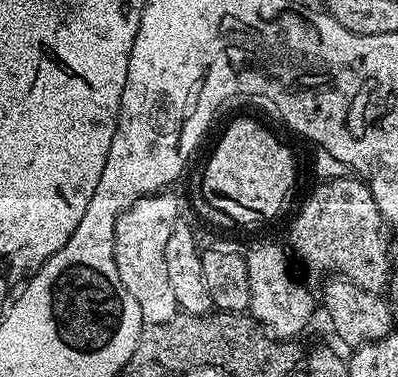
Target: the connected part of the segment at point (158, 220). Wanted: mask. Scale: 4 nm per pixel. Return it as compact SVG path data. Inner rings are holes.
M166 190L139 198L130 208L123 210L115 222L115 266L123 286L127 286L131 298L135 298L135 303L139 305L143 325L171 322L171 318L179 314L163 255L167 241L171 239L171 230L175 230L179 219L177 200L171 193Z

